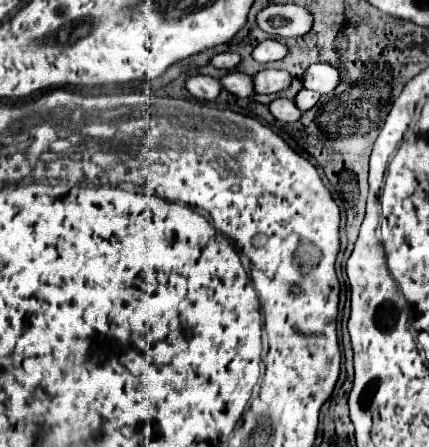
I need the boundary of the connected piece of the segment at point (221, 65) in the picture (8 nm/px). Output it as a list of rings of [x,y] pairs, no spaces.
[[[226,51],[226,53],[216,53],[212,59],[210,59],[210,65],[218,67],[218,69],[234,69],[236,65],[240,63],[240,55],[238,53],[232,53],[232,51]]]

